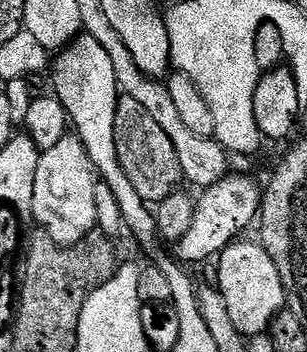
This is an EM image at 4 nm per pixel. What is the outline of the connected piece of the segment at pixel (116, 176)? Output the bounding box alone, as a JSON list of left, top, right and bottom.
[51,33,159,249]

